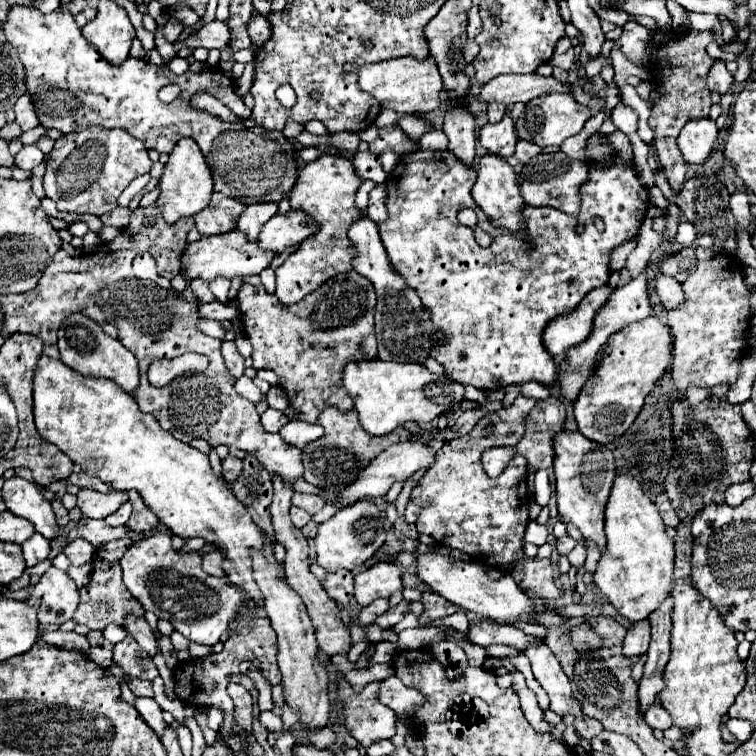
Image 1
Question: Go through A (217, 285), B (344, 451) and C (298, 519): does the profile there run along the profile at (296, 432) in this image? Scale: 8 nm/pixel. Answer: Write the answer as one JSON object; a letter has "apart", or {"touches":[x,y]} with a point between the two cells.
{"A":"apart","B":{"touches":[316,438]},"C":"apart"}

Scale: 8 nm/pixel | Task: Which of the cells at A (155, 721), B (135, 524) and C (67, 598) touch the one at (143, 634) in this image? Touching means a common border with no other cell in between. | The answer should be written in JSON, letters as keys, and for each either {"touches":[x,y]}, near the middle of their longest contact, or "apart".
{"A":"apart","B":"apart","C":"apart"}

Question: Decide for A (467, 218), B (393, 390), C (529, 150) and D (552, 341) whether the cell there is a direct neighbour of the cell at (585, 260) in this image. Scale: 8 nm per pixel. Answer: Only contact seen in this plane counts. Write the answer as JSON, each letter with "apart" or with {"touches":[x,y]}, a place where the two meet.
{"A":{"touches":[465,224]},"B":{"touches":[454,380]},"C":"apart","D":{"touches":[563,315]}}

